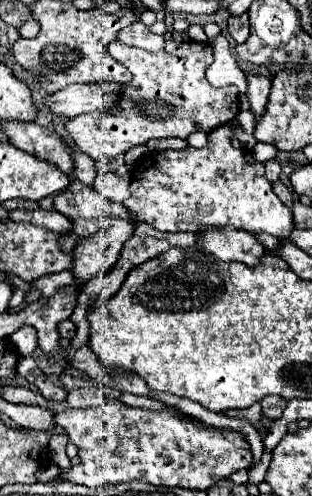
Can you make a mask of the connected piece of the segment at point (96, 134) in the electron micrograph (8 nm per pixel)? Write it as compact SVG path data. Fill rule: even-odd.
M115 40L109 44L109 52L133 74L131 82L125 84L113 108L81 114L65 124L77 148L95 162L101 158L111 160L151 138L175 136L185 140L193 132L211 132L239 114L237 86L213 88L205 78L205 70L213 62L213 48L209 44L185 40L177 46L175 54L169 54L165 50L147 52Z

